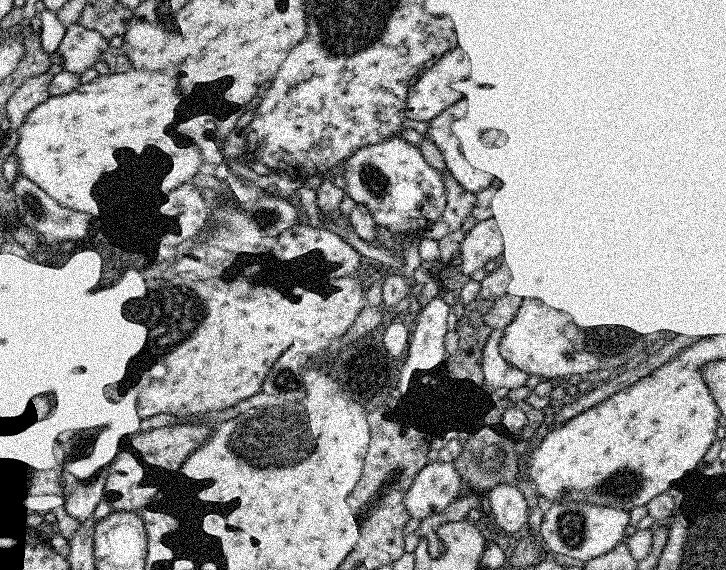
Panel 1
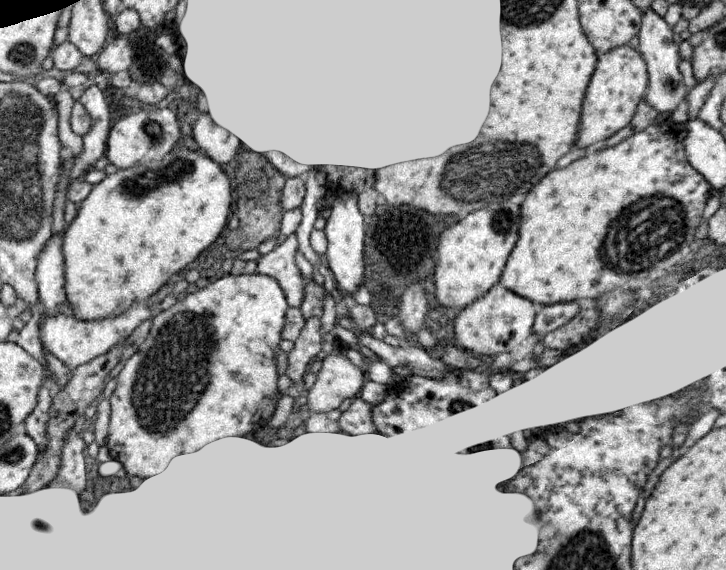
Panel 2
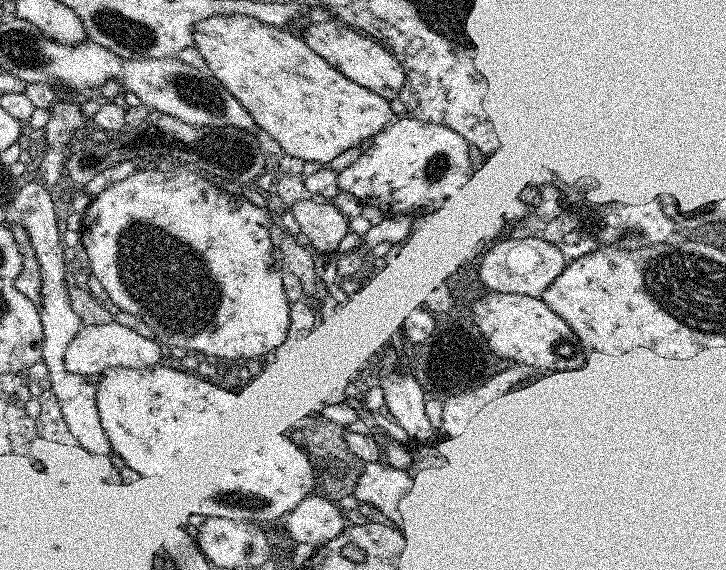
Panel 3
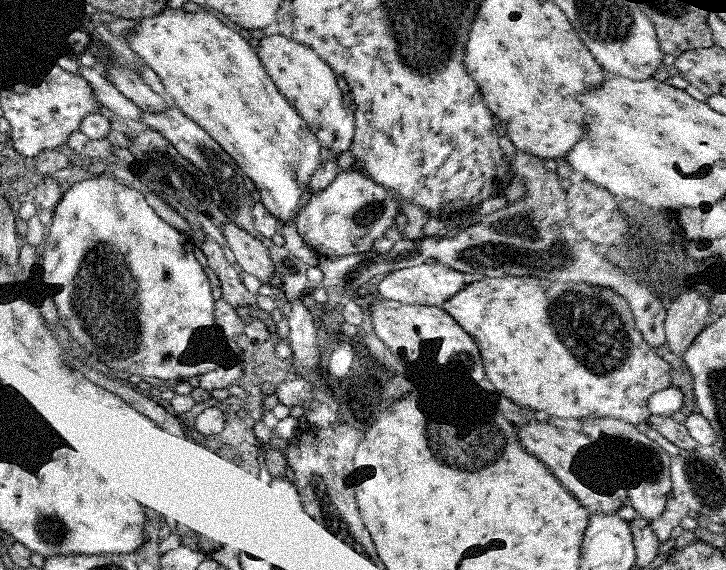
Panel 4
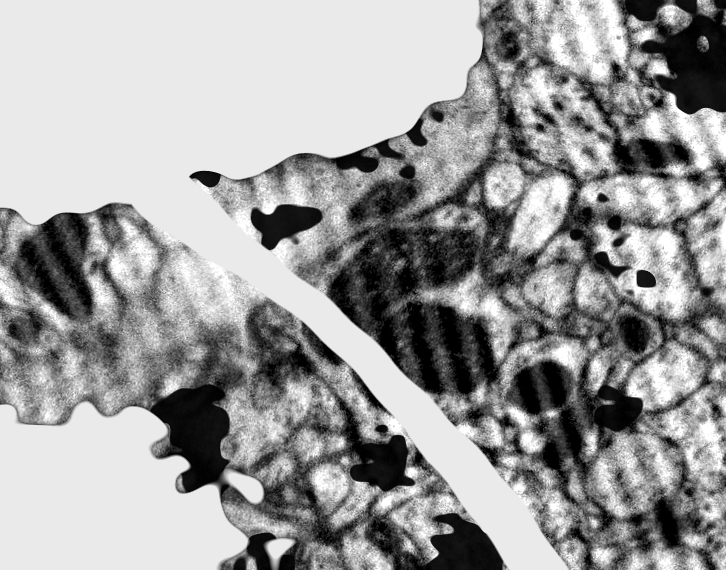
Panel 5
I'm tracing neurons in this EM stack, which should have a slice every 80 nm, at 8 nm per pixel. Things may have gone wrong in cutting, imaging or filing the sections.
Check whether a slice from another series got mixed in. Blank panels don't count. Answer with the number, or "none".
5

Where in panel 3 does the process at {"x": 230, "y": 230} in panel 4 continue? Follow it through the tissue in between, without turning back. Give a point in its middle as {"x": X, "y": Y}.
{"x": 325, "y": 225}

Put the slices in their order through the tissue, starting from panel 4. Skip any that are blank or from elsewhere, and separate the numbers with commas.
4, 1, 2, 3

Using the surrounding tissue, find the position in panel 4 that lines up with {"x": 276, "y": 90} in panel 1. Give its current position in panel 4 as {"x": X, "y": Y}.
{"x": 487, "y": 127}

